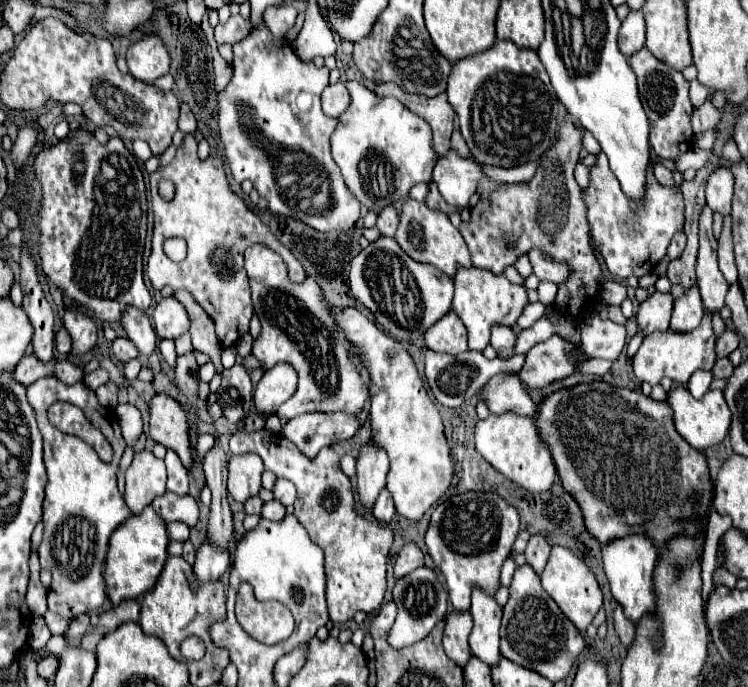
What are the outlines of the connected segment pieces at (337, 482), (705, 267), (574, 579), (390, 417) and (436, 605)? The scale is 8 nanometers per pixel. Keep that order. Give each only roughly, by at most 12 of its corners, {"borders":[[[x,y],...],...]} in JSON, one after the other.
{"borders":[[[282,434],[231,436],[294,482],[294,514],[324,550],[332,622],[380,610],[390,528],[356,516],[336,452]],[[712,210],[700,214],[698,288],[720,310],[728,282],[718,270]],[[554,546],[540,580],[584,634],[602,608],[594,574]],[[356,308],[330,316],[370,374],[372,440],[418,522],[452,456],[414,360]],[[426,566],[394,582],[390,644],[420,642],[446,616],[444,582]]]}

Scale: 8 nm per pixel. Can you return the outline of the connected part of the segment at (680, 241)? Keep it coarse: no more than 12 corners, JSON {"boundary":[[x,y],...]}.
{"boundary":[[684,234],[672,240],[668,258],[678,260],[686,246]]}

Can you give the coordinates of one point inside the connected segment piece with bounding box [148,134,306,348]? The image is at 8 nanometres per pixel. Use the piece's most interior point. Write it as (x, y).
(219, 227)

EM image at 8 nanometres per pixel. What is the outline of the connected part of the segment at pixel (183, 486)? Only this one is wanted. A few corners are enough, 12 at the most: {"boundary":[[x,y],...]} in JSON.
{"boundary":[[168,450],[168,490],[188,494],[188,470],[176,452]]}

